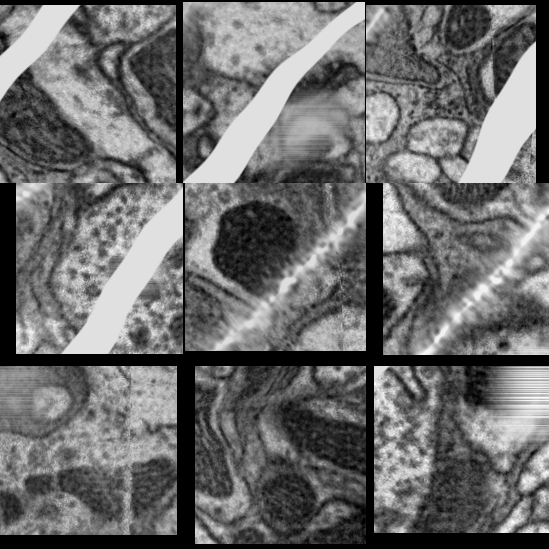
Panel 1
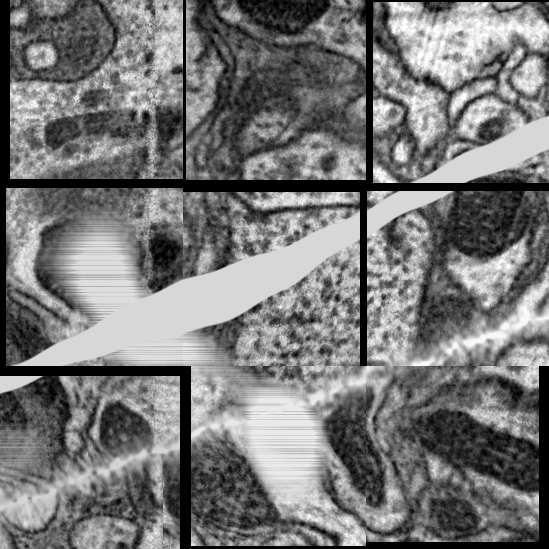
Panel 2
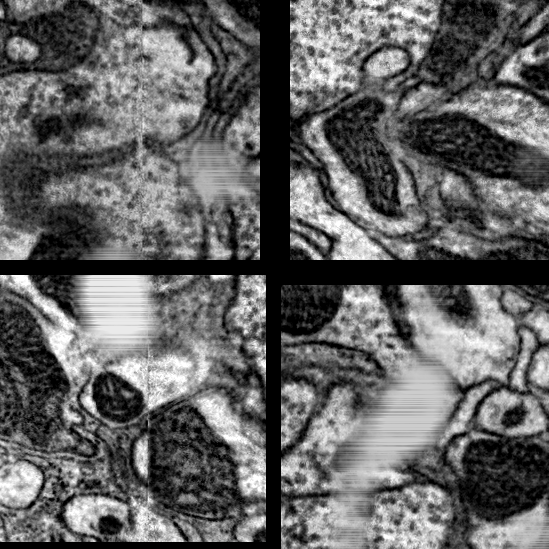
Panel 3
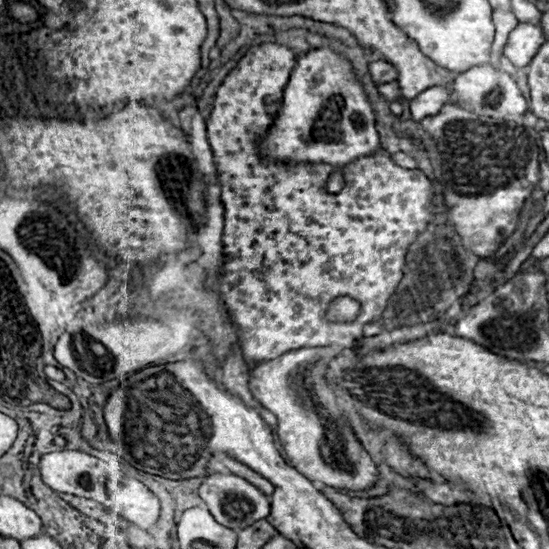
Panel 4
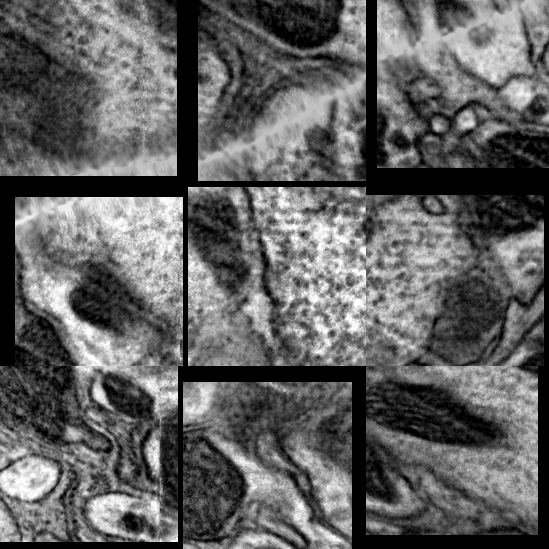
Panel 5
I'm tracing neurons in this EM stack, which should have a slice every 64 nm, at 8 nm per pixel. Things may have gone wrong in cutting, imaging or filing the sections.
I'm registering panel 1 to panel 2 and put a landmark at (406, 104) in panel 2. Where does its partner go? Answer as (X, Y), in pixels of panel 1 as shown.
(214, 95)

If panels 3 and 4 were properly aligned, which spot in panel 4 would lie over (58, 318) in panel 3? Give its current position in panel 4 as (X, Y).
(37, 271)

